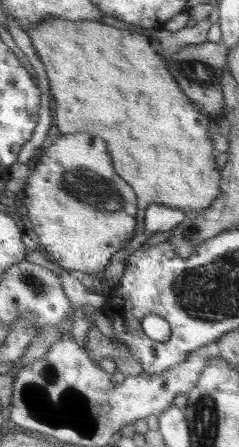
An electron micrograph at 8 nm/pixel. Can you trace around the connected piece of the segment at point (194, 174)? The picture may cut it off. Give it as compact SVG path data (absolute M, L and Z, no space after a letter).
M45 19L41 21L37 27L29 27L29 29L23 29L30 36L32 44L39 53L39 59L43 61L45 65L45 71L47 71L47 77L49 77L49 85L51 85L51 91L53 91L53 99L57 103L57 109L53 113L55 121L53 121L57 129L59 129L61 135L67 135L67 133L77 133L77 131L85 131L85 133L91 133L95 137L103 137L105 141L109 141L109 153L111 153L111 159L113 159L113 167L117 171L117 175L123 178L137 196L137 229L135 229L135 236L130 240L129 244L124 247L123 250L118 251L115 255L111 256L109 265L104 269L104 279L106 283L112 288L120 282L124 273L125 259L133 251L139 250L143 243L148 239L148 236L144 233L145 223L143 219L145 217L145 211L147 207L152 204L158 204L161 206L169 206L172 209L180 210L183 214L189 212L199 213L201 210L209 208L215 197L219 197L219 185L221 183L221 174L217 170L215 164L216 155L213 153L213 140L209 138L209 116L204 114L197 104L193 103L185 92L179 88L177 81L173 79L173 75L167 71L165 67L165 53L161 47L157 37L139 35L139 33L131 33L131 31L121 31L121 29L115 29L115 27L109 27L109 25L103 25L99 21L91 21L91 19L81 19L81 21L71 21L65 19Z

